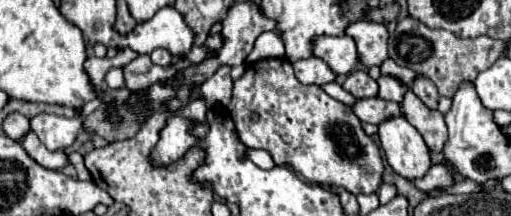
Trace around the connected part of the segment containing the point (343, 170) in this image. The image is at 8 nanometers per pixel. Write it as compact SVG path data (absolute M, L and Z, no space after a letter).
M275 57L275 59L261 59L247 65L243 77L233 85L231 103L227 109L231 113L231 119L237 127L241 141L247 147L269 151L273 161L291 161L291 165L295 165L295 171L303 173L307 181L317 185L343 187L353 195L359 195L359 193L369 195L379 189L383 161L375 141L363 131L361 121L347 105L343 105L341 101L335 101L317 85L299 83L289 59Z

